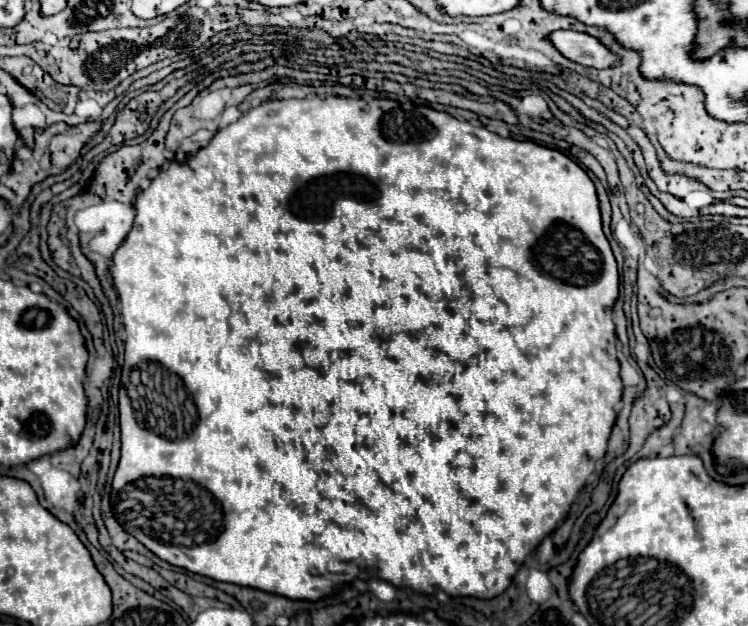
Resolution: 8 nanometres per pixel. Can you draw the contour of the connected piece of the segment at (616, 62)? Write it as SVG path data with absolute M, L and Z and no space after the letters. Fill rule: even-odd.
M558 30L552 32L552 36L548 38L552 40L552 44L556 44L560 54L582 66L592 66L592 68L620 66L620 56L590 34L574 30Z

